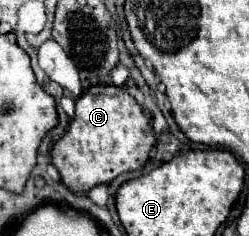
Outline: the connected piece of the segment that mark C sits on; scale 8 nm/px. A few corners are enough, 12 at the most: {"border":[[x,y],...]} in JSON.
{"border":[[96,84],[50,156],[86,194],[140,170],[152,126],[124,88]]}

